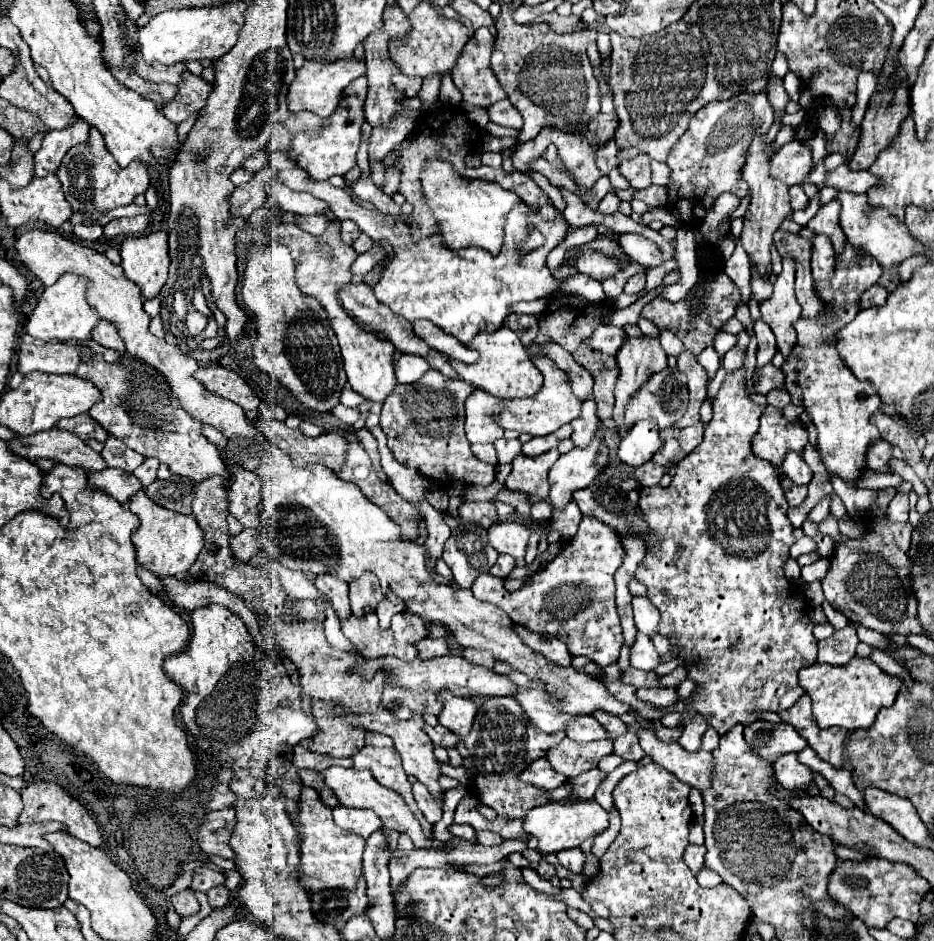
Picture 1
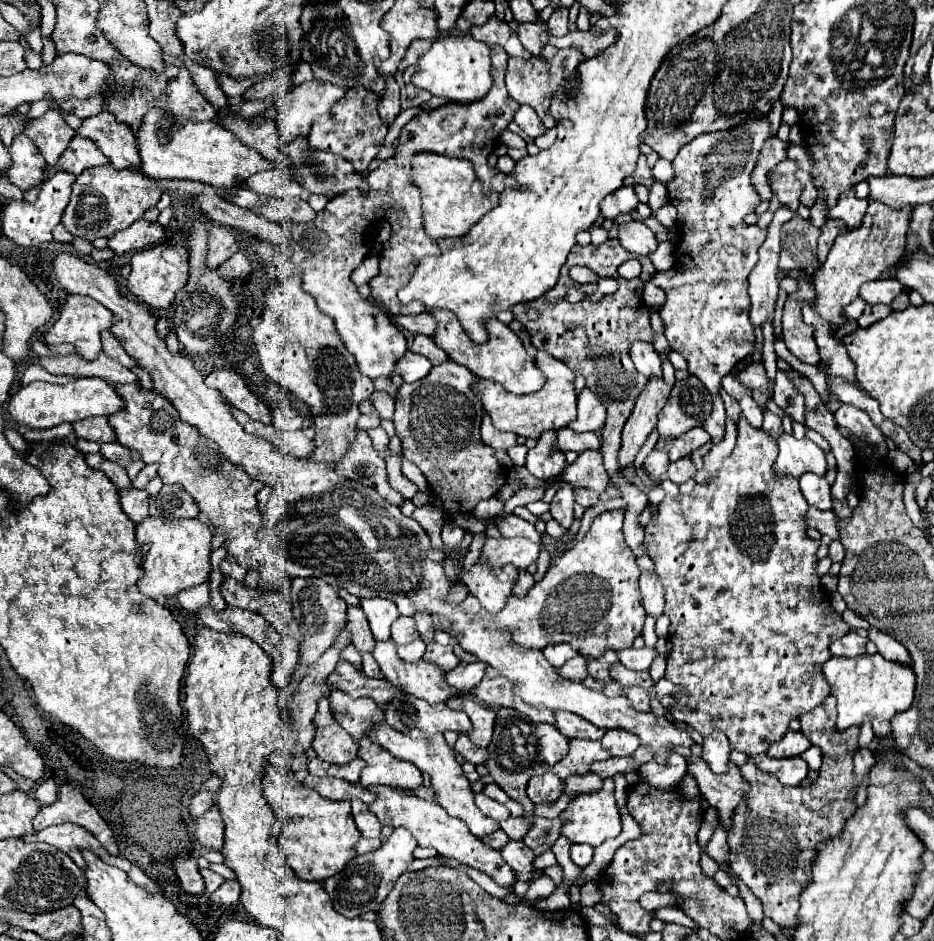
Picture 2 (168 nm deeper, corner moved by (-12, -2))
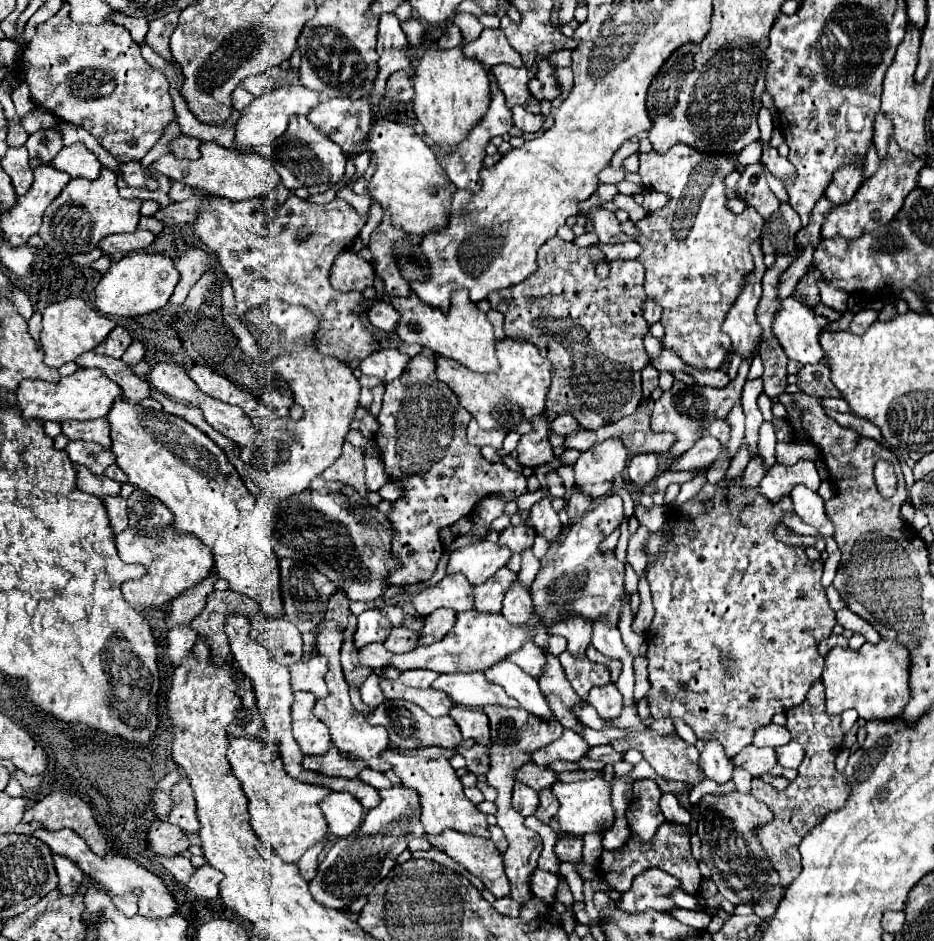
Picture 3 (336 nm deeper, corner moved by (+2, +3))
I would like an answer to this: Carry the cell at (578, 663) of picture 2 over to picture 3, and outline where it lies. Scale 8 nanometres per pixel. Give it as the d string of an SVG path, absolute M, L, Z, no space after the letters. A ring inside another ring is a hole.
M526 641L516 653L508 655L508 659L512 663L516 663L522 671L526 671L528 675L532 675L534 679L540 679L544 665L546 665L546 653L544 649L540 649L536 643Z

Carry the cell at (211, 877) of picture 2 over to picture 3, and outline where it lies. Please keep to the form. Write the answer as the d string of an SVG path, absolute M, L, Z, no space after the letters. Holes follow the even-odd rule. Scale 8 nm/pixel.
M178 855L178 857L170 857L170 859L166 859L166 857L158 857L160 859L160 863L180 881L180 883L188 883L190 881L190 877L194 875L194 867L192 867L192 863L190 863L190 859L186 859L184 855Z

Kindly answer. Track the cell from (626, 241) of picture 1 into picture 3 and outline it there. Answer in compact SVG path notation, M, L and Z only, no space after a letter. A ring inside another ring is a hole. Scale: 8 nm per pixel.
M596 207L590 211L582 211L582 213L588 213L592 217L594 231L600 237L600 243L620 243L618 233L622 233L622 223L616 219L616 215L612 211Z

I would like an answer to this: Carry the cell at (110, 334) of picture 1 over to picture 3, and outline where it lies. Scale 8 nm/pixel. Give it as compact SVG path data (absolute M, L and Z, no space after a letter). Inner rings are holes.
M114 327L110 331L110 335L106 337L106 341L102 341L94 351L98 355L108 355L108 357L120 359L124 355L124 351L128 349L130 341L132 341L132 337L130 337L130 333L124 327Z

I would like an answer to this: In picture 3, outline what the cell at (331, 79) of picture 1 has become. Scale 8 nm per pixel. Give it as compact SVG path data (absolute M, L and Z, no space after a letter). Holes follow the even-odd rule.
M302 85L276 87L276 89L272 89L272 91L264 93L264 95L256 97L246 107L246 113L242 115L242 119L236 123L236 143L240 145L238 149L248 151L250 147L270 145L272 141L276 141L276 137L280 137L286 131L290 117L294 117L294 115L306 115L308 109L316 107L318 103L320 103L320 93L318 91L308 91Z

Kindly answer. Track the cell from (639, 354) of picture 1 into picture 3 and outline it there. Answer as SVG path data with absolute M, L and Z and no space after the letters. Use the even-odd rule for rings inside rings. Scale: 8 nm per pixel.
M610 437L584 451L574 463L576 485L590 497L602 497L612 489L612 481L628 463L628 449L618 437Z

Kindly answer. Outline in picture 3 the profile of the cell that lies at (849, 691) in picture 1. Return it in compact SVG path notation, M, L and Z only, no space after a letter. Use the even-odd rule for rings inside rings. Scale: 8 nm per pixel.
M880 641L878 645L864 643L860 651L834 647L826 655L822 683L826 687L826 713L840 715L846 709L856 709L866 721L886 721L900 715L908 703L908 649L896 641Z

